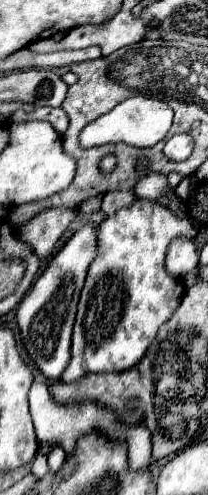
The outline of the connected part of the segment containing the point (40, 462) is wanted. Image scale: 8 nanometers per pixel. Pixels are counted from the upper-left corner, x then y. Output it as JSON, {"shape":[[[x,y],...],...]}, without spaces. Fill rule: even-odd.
{"shape":[[[41,452],[35,454],[31,472],[33,472],[33,476],[37,476],[37,478],[41,478],[41,476],[45,476],[45,474],[49,472],[49,468],[47,468],[47,456],[45,456],[45,454],[41,454]]]}

